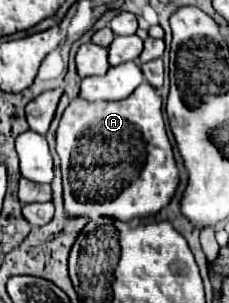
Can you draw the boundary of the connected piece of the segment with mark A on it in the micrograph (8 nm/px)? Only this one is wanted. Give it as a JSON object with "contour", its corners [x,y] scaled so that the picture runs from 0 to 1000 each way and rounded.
{"contour":[[[646,271],[524,337],[393,337],[323,323],[271,376],[245,436],[245,502],[271,528],[279,693],[306,713],[480,713],[524,733],[655,713],[742,673],[786,601],[760,495],[716,416],[707,323]]]}

